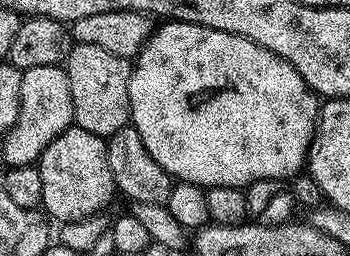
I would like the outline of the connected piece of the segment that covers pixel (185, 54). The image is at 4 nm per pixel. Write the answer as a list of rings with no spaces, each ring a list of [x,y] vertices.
[[[162,22],[161,27],[152,32],[145,46],[132,60],[133,72],[131,73],[131,85],[129,86],[129,117],[131,126],[143,137],[143,145],[147,145],[147,153],[163,165],[163,169],[174,180],[183,183],[198,183],[206,189],[211,187],[240,187],[242,189],[260,179],[288,180],[298,174],[306,166],[309,154],[309,145],[313,142],[313,133],[317,116],[319,114],[318,96],[309,87],[305,86],[303,77],[295,73],[283,57],[263,49],[263,45],[255,45],[247,37],[239,37],[235,33],[227,33],[219,29],[207,29],[203,25],[194,23],[170,23]]]

